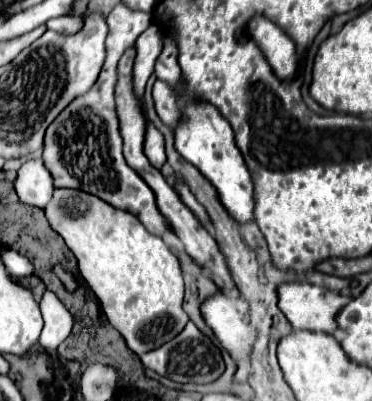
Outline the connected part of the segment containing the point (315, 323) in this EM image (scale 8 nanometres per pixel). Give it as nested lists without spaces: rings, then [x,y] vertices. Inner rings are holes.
[[[283,284],[279,286],[279,308],[295,330],[311,330],[333,334],[337,330],[337,314],[349,302],[349,296],[335,292],[325,294],[325,288],[313,284]]]

